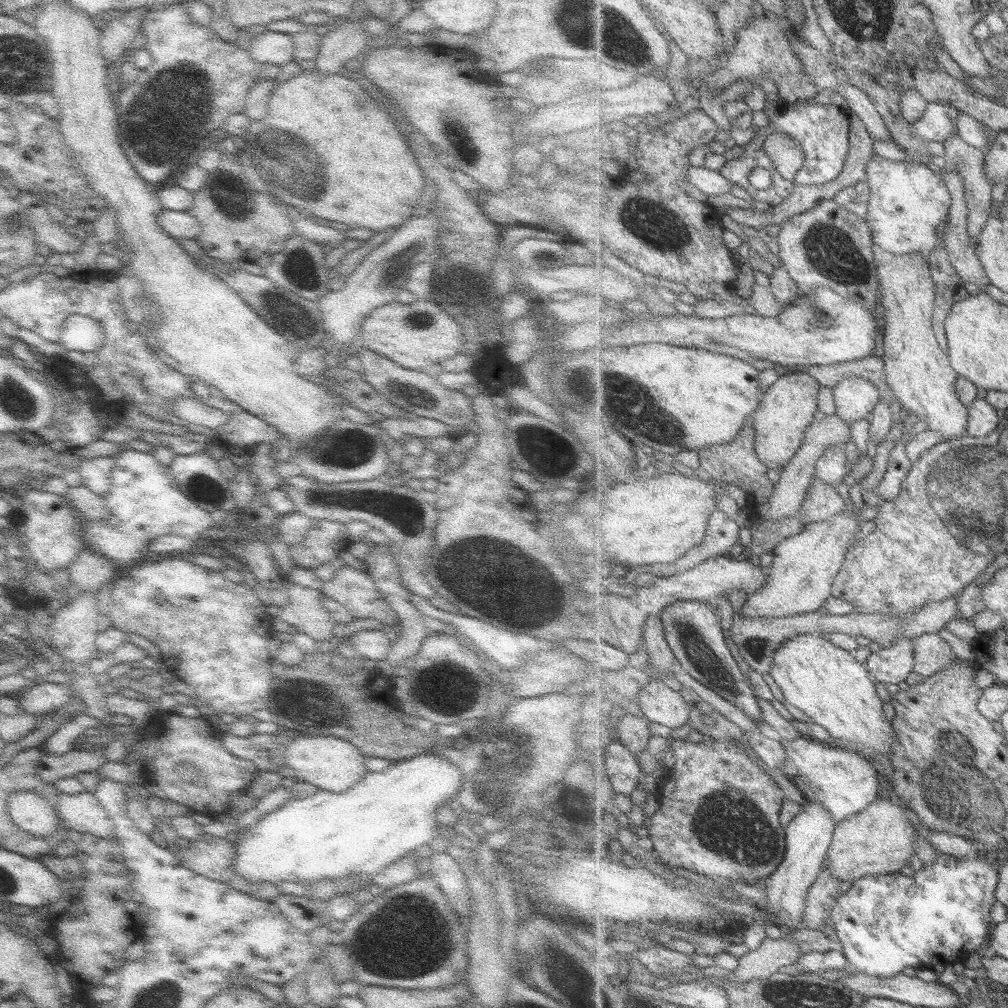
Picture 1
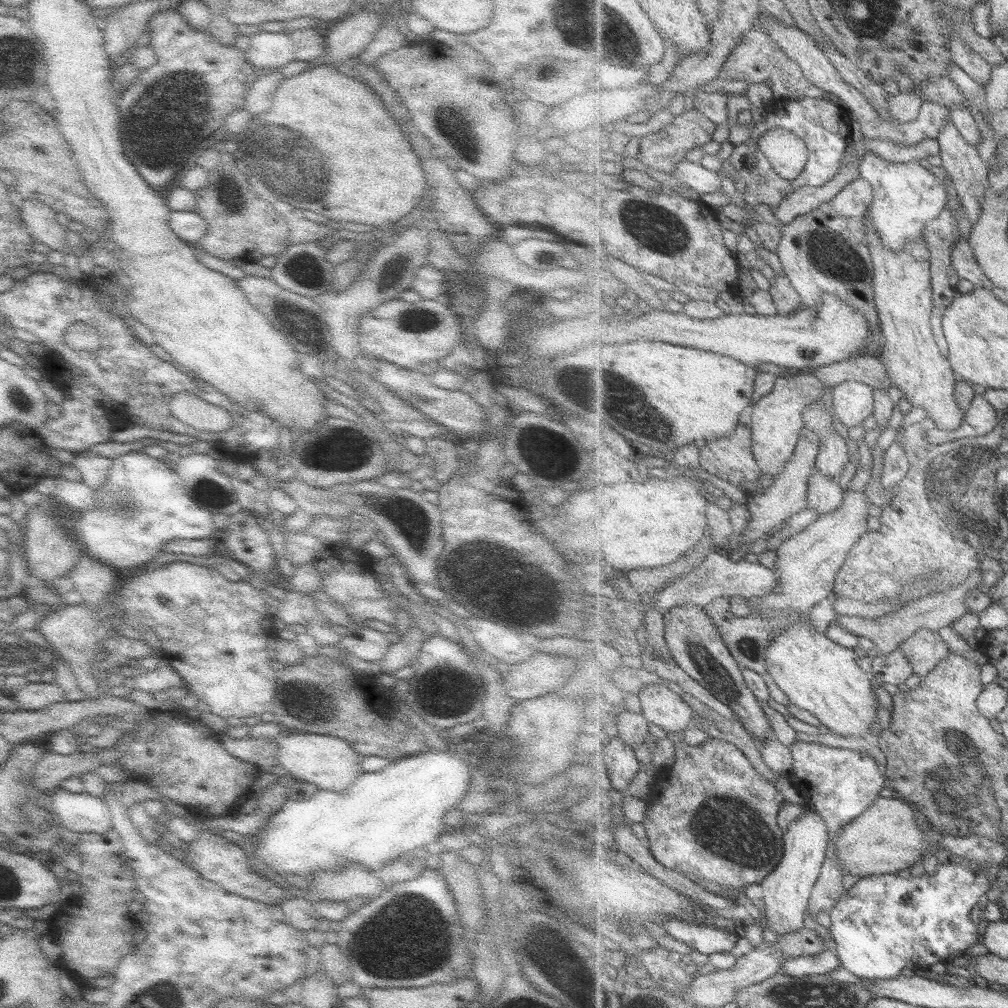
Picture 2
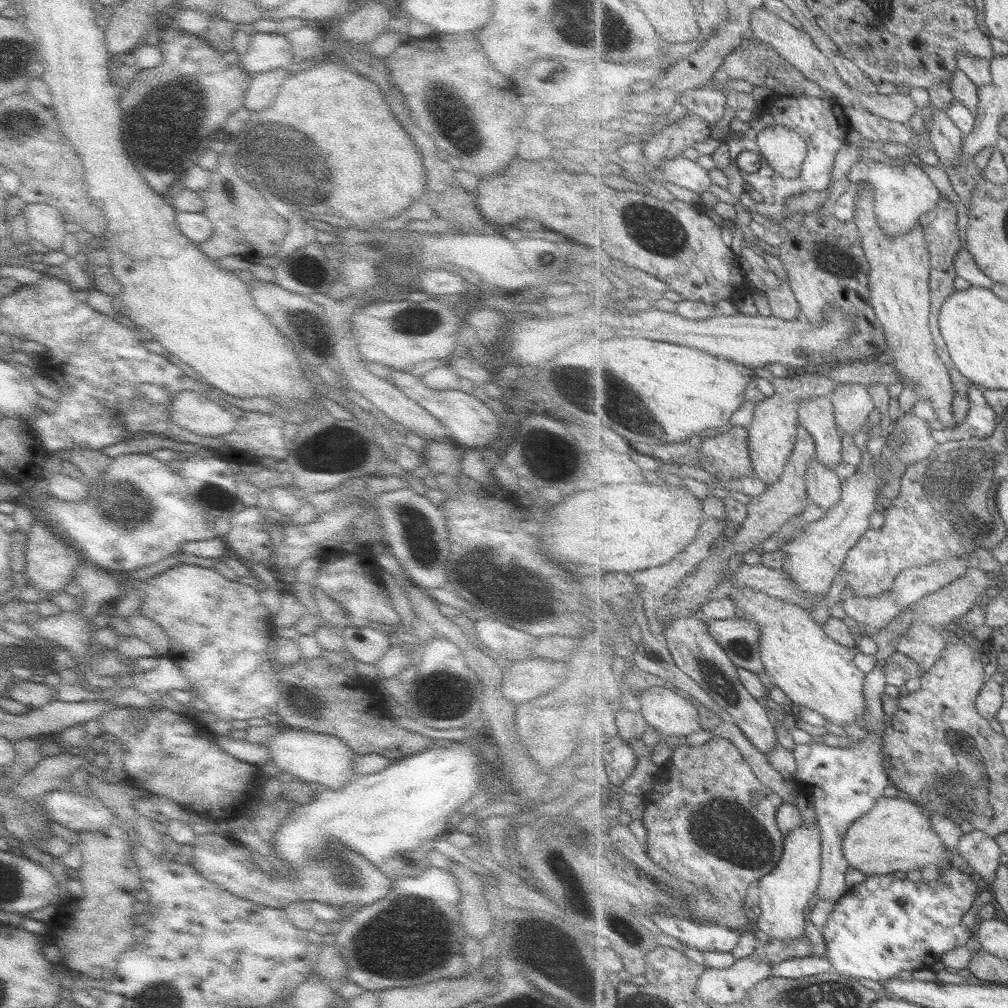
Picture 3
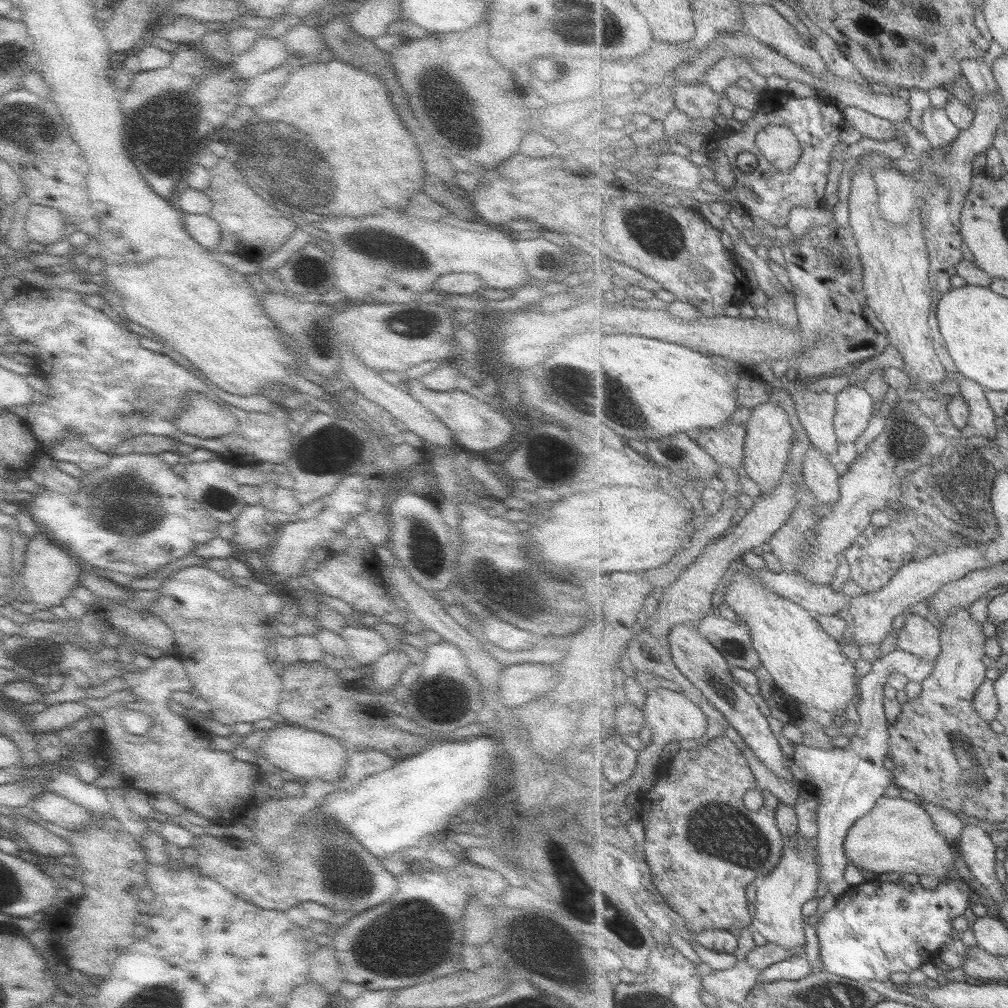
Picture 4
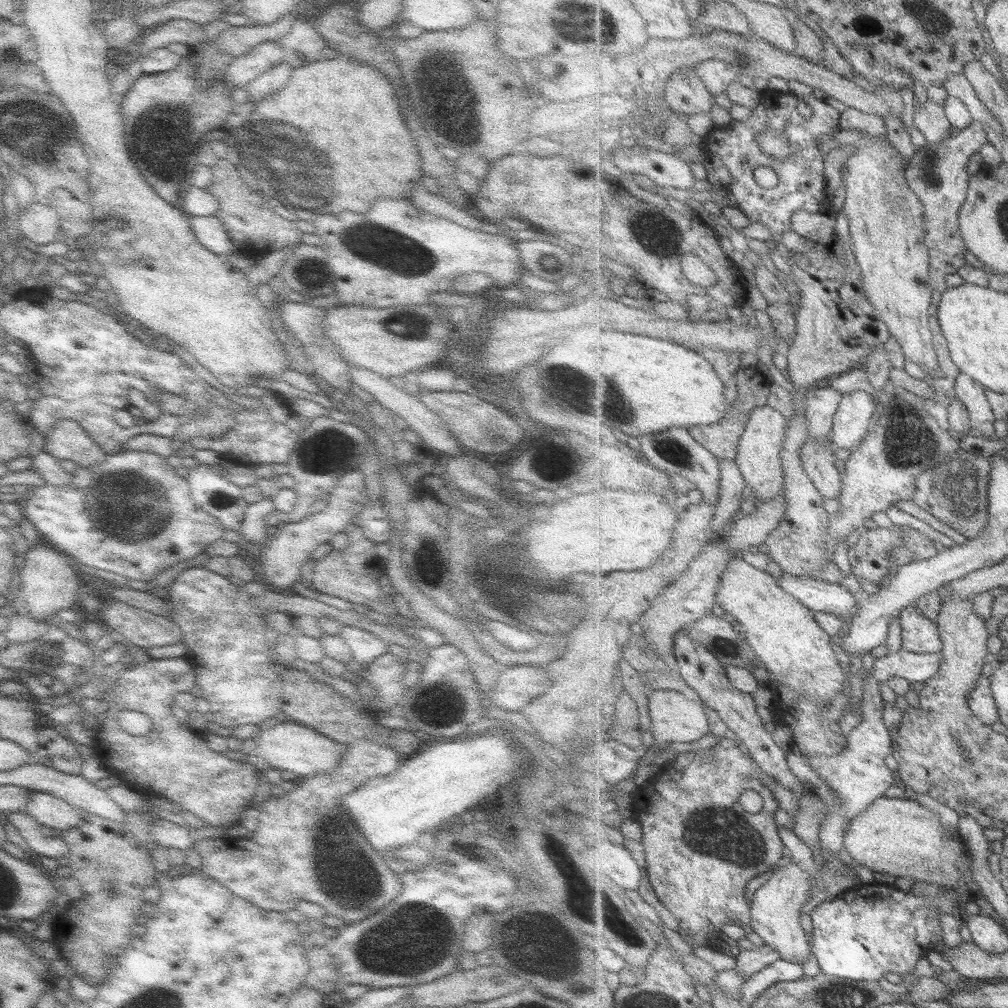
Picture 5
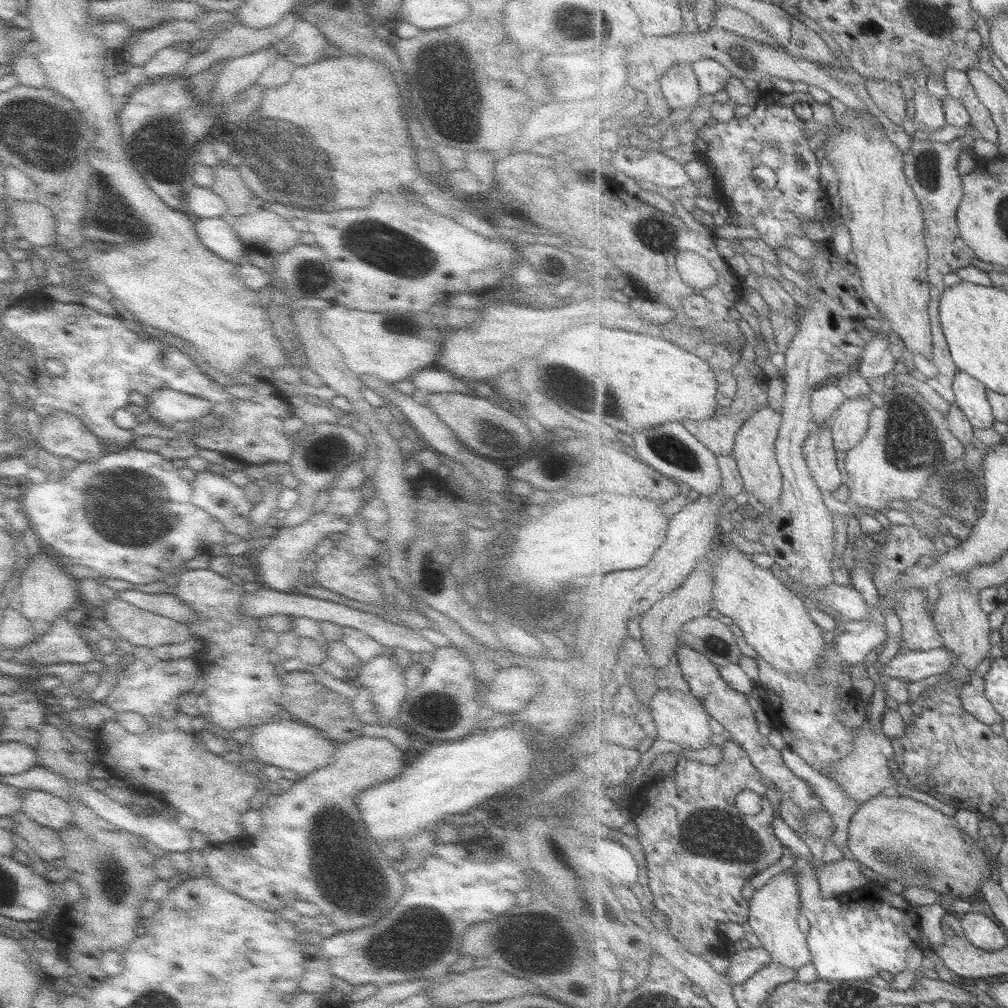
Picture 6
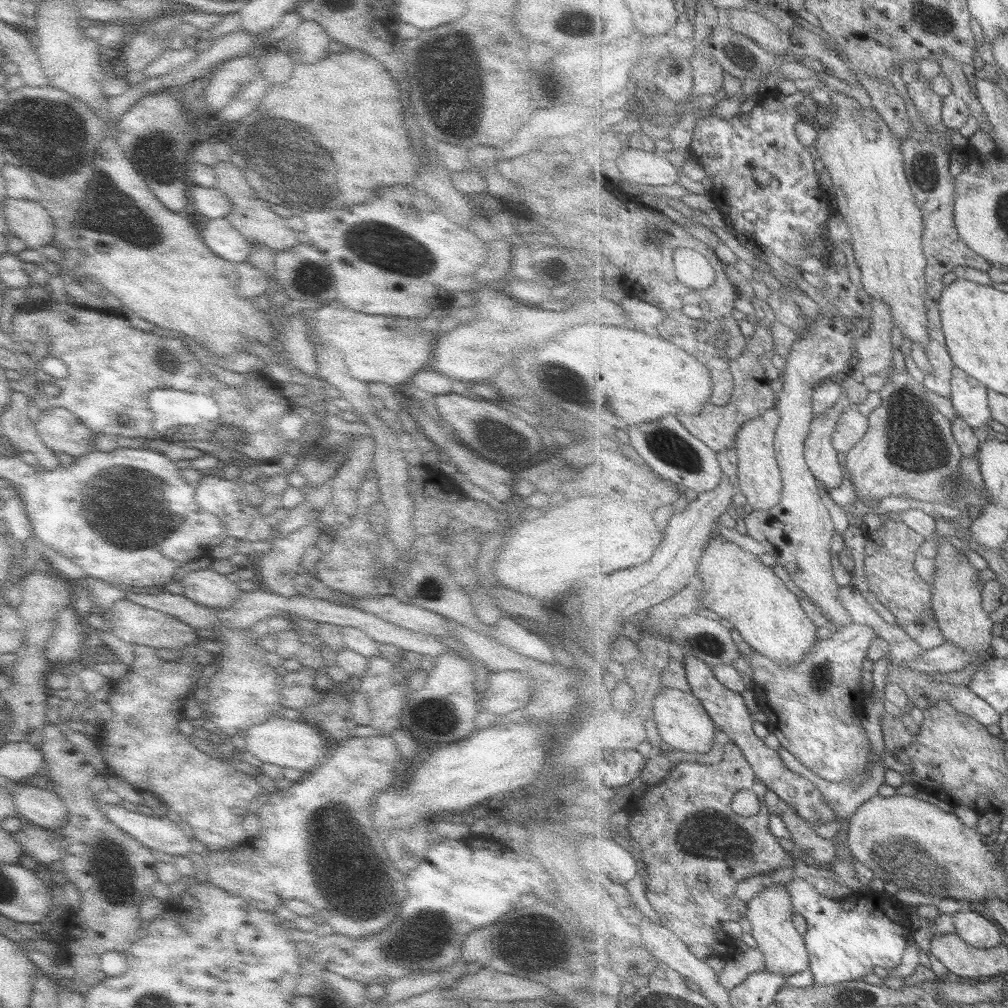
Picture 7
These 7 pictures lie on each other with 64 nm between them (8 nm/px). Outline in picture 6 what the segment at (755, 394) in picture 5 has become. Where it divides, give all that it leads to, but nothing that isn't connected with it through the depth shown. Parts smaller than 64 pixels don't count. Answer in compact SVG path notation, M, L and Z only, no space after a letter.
M741 360L732 366L734 375L738 380L738 393L734 403L728 407L720 407L711 420L684 420L684 428L694 433L703 444L707 445L718 456L732 456L734 454L734 444L736 436L741 427L749 420L749 417L758 410L769 406L767 398L767 388L769 388L769 377L755 363Z

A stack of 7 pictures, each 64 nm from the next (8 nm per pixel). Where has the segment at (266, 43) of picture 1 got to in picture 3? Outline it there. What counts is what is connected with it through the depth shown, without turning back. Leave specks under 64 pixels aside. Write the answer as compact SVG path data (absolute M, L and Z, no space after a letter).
M255 33L245 54L240 57L243 68L255 76L279 66L287 66L292 60L290 42L285 35Z

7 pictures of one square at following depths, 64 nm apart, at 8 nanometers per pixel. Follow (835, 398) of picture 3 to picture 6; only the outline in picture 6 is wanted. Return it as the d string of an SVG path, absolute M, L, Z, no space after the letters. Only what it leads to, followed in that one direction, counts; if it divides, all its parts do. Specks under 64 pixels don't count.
M869 395L856 398L855 400L847 398L844 400L839 410L835 412L834 423L830 427L837 450L847 452L861 442L861 439L870 428L870 416L875 409L876 407L873 405L873 402L869 400Z

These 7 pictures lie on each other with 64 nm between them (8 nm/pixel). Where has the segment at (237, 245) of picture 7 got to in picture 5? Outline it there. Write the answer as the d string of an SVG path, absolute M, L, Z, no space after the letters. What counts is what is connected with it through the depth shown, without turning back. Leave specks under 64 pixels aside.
M189 216L191 232L195 235L197 242L210 252L229 256L236 254L237 249L233 247L223 223L215 216Z

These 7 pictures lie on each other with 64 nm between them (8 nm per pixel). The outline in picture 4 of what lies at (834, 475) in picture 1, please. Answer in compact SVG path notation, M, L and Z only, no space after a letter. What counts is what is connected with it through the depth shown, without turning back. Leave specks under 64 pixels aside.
M795 387L796 415L811 439L812 446L823 456L836 460L840 442L835 432L836 394L813 392Z

